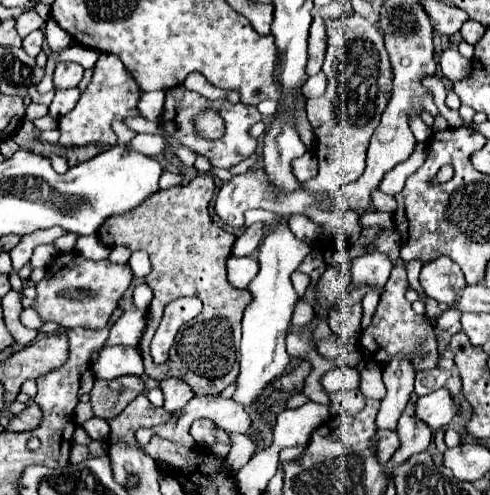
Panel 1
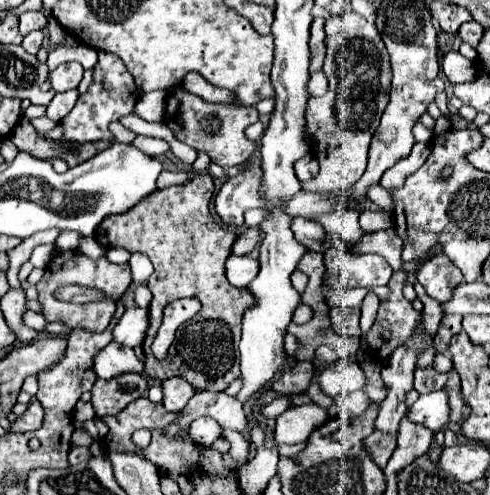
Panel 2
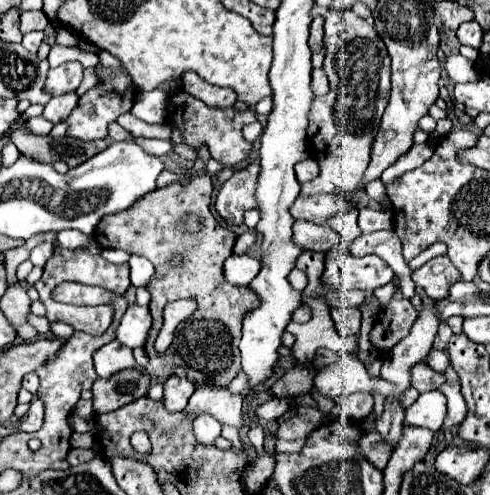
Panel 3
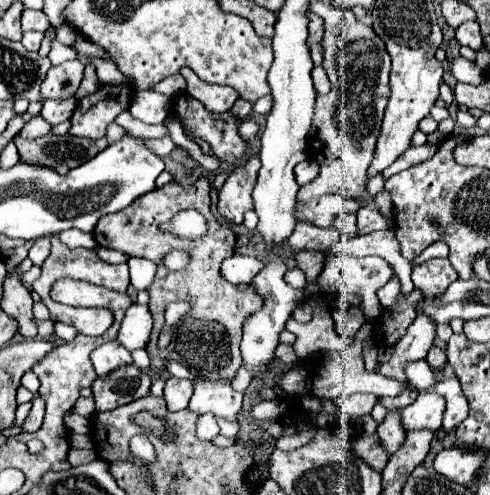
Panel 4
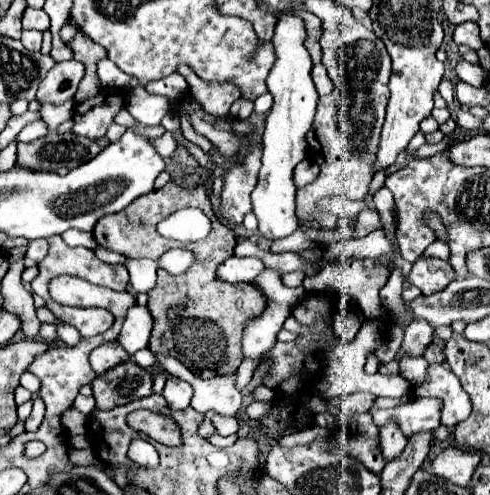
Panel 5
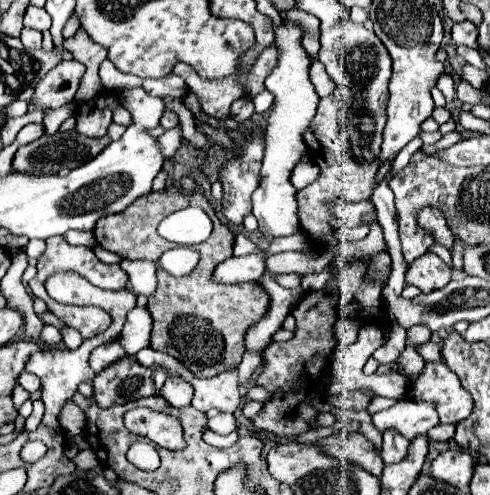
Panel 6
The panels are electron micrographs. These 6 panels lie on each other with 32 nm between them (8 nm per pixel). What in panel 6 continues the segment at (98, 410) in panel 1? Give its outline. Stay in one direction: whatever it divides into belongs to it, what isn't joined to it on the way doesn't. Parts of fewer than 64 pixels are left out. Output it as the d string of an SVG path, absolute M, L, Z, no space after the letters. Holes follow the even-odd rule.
M130 354L116 360L100 374L96 374L92 384L94 384L94 400L102 408L114 404L126 404L156 394L150 368L138 364L136 358Z

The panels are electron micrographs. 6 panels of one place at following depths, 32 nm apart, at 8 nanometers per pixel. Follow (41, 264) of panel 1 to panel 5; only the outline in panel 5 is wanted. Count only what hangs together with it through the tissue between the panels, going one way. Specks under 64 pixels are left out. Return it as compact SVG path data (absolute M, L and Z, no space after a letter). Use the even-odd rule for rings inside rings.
M46 239L32 240L28 244L28 252L26 252L26 256L28 256L28 258L34 258L36 262L40 262L40 260L44 258L44 254L47 254L48 248L49 246Z

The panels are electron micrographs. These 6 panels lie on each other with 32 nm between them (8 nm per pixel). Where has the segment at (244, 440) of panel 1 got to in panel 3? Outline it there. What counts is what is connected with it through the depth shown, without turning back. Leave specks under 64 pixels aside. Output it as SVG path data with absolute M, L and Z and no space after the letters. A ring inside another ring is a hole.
M222 424L222 436L228 438L228 440L232 442L232 448L236 448L236 450L244 450L244 444L242 444L240 438L238 438L238 428L228 426L228 424Z

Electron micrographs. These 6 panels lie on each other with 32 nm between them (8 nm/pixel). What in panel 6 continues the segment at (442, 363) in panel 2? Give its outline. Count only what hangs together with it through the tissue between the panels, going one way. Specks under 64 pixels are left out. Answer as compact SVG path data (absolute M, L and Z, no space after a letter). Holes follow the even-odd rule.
M426 342L426 344L418 346L418 354L424 360L440 360L440 346L434 342Z

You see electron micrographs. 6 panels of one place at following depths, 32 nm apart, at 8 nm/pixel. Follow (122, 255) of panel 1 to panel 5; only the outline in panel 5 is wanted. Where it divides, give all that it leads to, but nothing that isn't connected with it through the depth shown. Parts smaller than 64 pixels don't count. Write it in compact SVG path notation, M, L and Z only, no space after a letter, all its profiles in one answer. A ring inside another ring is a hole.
M98 246L94 252L96 252L96 256L98 256L102 262L106 262L106 264L122 264L122 262L126 260L124 256L120 256L120 254L116 254L116 252L110 252L110 250L102 248L102 246Z

